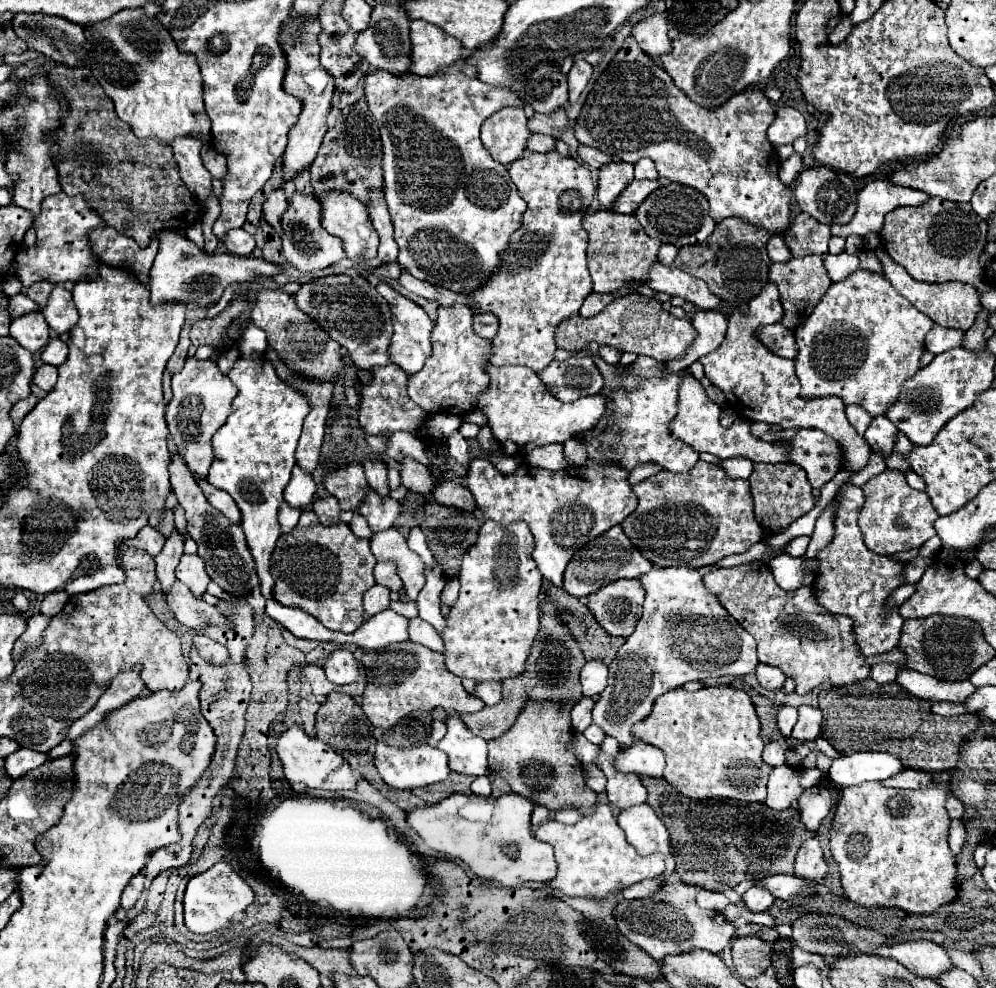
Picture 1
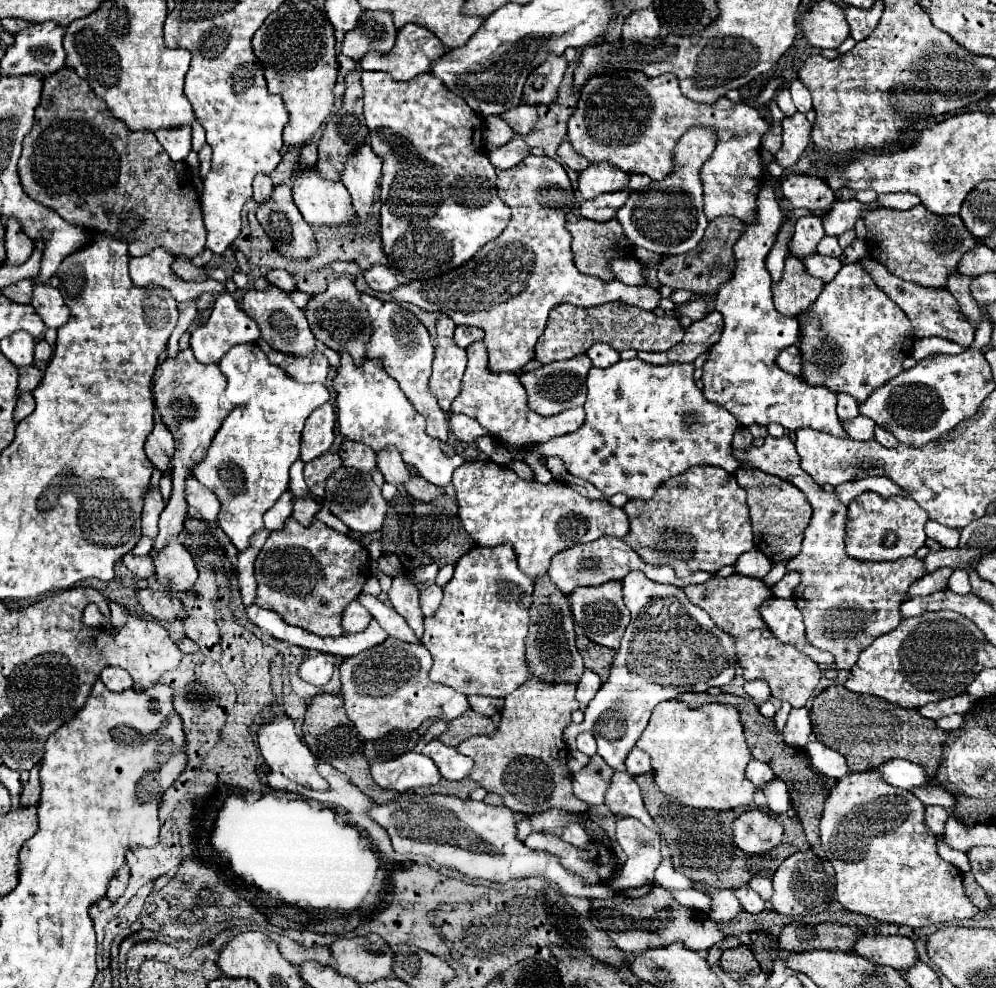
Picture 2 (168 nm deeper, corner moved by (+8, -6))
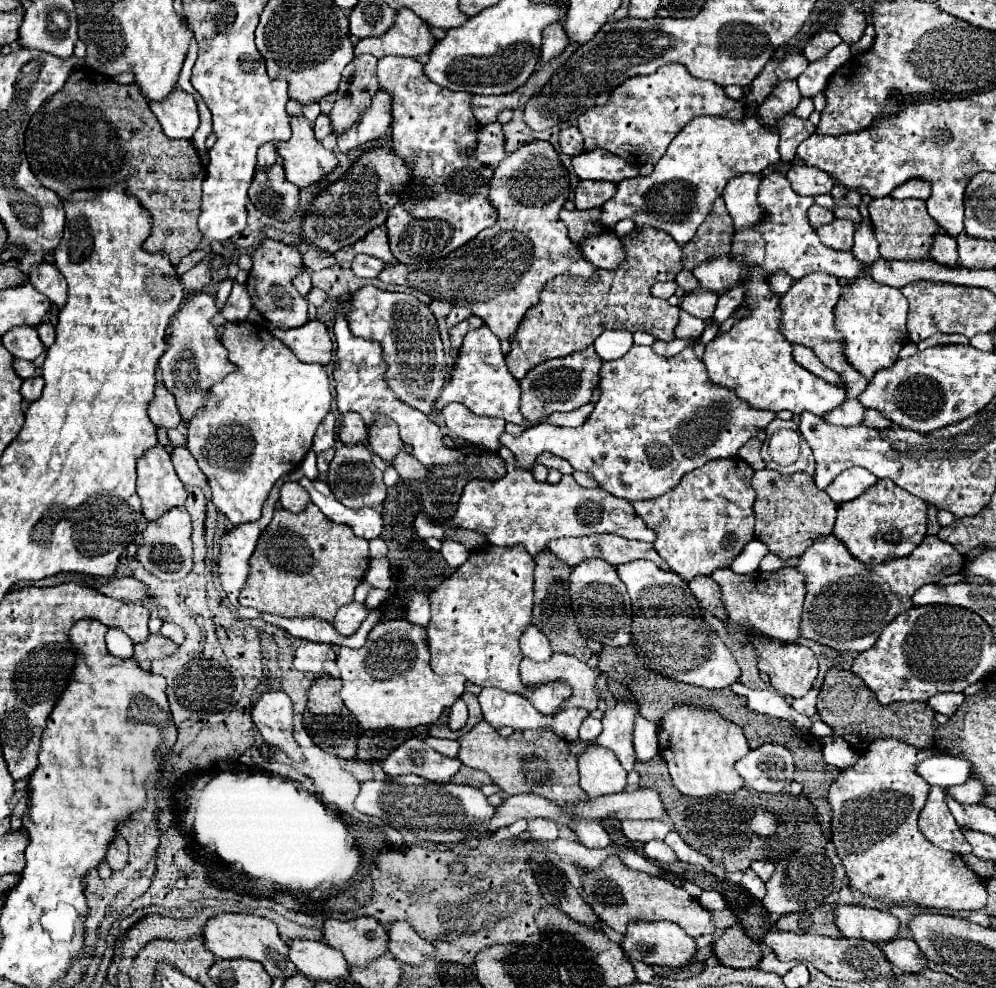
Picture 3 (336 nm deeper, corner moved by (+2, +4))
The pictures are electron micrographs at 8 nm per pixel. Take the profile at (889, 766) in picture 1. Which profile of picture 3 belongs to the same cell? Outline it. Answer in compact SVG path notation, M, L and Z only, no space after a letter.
M942 754L920 762L918 772L924 780L928 780L932 786L940 786L942 790L964 784L968 778L974 778L974 770L968 760Z

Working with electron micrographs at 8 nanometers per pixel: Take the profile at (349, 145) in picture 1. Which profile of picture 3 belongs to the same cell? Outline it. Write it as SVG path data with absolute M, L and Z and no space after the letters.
M366 54L356 56L342 72L340 88L336 92L334 108L330 114L332 126L336 132L348 128L362 116L364 108L372 102L372 96L378 90L378 76L376 76L378 58Z

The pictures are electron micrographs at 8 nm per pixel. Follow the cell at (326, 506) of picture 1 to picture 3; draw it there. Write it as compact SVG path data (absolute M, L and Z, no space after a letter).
M284 482L280 486L280 504L290 512L300 512L310 500L304 498L304 488L298 482Z

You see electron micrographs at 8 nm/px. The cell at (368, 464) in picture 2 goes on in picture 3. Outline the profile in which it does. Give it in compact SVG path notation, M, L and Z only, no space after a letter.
M348 412L342 416L340 422L340 434L338 434L340 442L348 442L348 444L358 444L364 442L366 444L366 424L364 420L360 420L360 416L356 416L354 412Z

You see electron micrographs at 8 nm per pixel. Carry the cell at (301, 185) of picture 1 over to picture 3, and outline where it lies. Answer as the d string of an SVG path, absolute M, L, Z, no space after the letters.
M326 114L318 116L318 120L314 122L314 132L316 132L318 140L322 140L324 136L328 136L332 132L332 124L330 124L330 118Z

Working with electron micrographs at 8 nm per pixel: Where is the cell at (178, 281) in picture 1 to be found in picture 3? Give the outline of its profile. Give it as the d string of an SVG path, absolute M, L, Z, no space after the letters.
M304 270L302 274L298 274L298 276L294 278L294 286L296 286L296 290L298 290L302 296L306 296L306 294L310 292L312 282L310 282L310 274L308 274L308 270Z

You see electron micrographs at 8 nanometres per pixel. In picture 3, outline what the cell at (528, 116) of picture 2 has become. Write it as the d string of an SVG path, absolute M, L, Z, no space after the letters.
M504 94L504 96L472 96L472 112L478 124L496 122L496 114L504 108L514 110L520 100L520 94Z

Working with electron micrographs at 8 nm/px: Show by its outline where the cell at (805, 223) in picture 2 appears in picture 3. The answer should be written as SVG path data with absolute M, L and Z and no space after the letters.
M812 204L810 210L808 210L808 218L810 218L810 224L812 228L818 228L822 224L828 224L834 220L834 212L828 210L828 208L822 208L818 204Z

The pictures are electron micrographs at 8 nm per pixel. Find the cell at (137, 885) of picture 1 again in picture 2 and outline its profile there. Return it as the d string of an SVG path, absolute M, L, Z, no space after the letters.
M124 866L124 868L110 880L106 898L108 898L110 902L116 902L116 900L124 894L124 890L126 890L126 886L128 886L128 880L130 880L130 870L128 870L128 866Z

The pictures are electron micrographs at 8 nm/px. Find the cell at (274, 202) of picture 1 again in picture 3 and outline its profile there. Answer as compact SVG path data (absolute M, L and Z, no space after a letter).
M266 142L258 148L258 168L270 168L276 162L276 146Z

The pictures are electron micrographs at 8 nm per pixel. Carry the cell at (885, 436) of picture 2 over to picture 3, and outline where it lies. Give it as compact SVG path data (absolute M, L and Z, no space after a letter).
M866 410L862 424L868 426L868 428L878 428L878 430L892 426L892 422L884 420L884 416L880 416L880 412L876 412L876 410Z

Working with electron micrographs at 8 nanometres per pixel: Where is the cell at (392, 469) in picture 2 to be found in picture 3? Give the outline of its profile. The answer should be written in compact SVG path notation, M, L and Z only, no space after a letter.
M376 416L374 424L368 426L368 446L382 460L392 462L392 458L404 448L396 424L386 416Z

